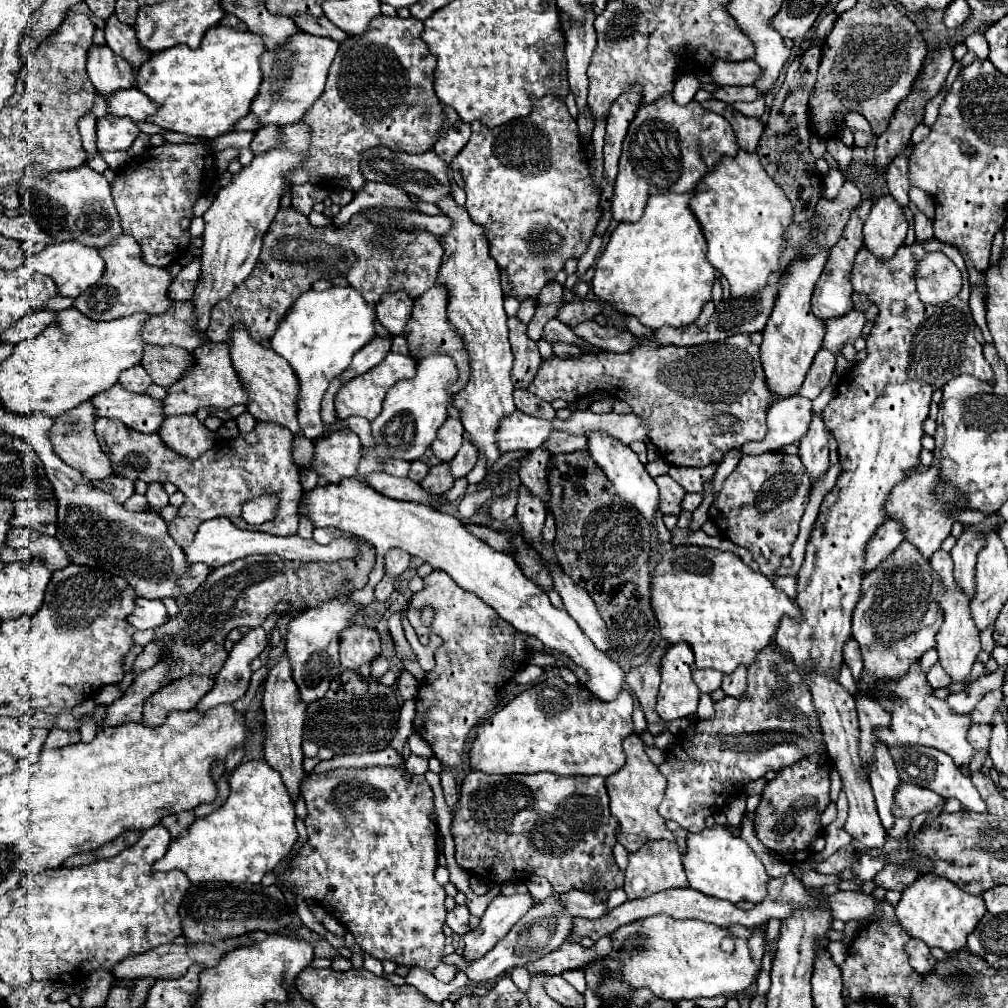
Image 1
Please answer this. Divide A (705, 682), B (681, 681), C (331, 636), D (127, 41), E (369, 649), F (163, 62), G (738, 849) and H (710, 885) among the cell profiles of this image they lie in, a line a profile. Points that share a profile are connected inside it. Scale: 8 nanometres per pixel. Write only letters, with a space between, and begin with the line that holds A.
A
B
C
D
E
F
G H

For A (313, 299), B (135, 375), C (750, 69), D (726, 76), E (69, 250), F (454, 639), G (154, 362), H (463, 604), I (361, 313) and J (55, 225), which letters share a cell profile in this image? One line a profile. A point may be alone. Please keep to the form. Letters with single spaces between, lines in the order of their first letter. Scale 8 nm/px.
A I
B
C D
E
F H
G
J

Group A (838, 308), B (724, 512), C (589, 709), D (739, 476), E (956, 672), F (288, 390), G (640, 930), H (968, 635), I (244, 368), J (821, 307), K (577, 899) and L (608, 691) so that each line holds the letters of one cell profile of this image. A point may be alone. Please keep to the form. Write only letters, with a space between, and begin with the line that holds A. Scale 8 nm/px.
A J
B D
C
E H
F I
G
K
L

